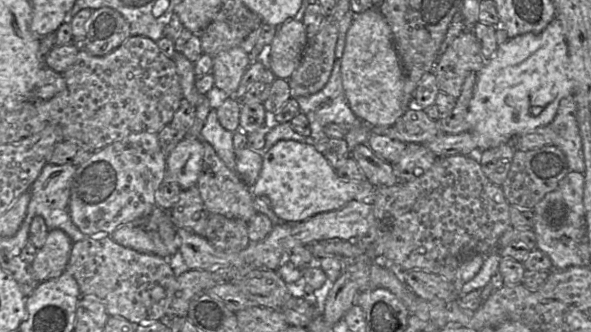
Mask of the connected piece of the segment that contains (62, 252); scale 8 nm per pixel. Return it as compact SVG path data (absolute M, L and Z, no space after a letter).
M60 229L48 231L45 244L37 249L31 263L35 278L39 282L59 277L66 269L73 242Z

